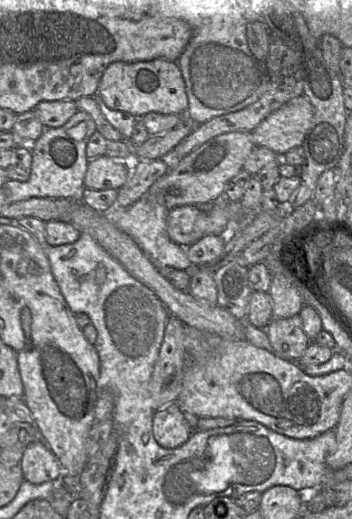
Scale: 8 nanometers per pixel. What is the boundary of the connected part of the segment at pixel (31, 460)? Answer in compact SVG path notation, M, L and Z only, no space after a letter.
M44 441L28 445L22 456L24 480L33 484L59 481L63 475L61 465Z

